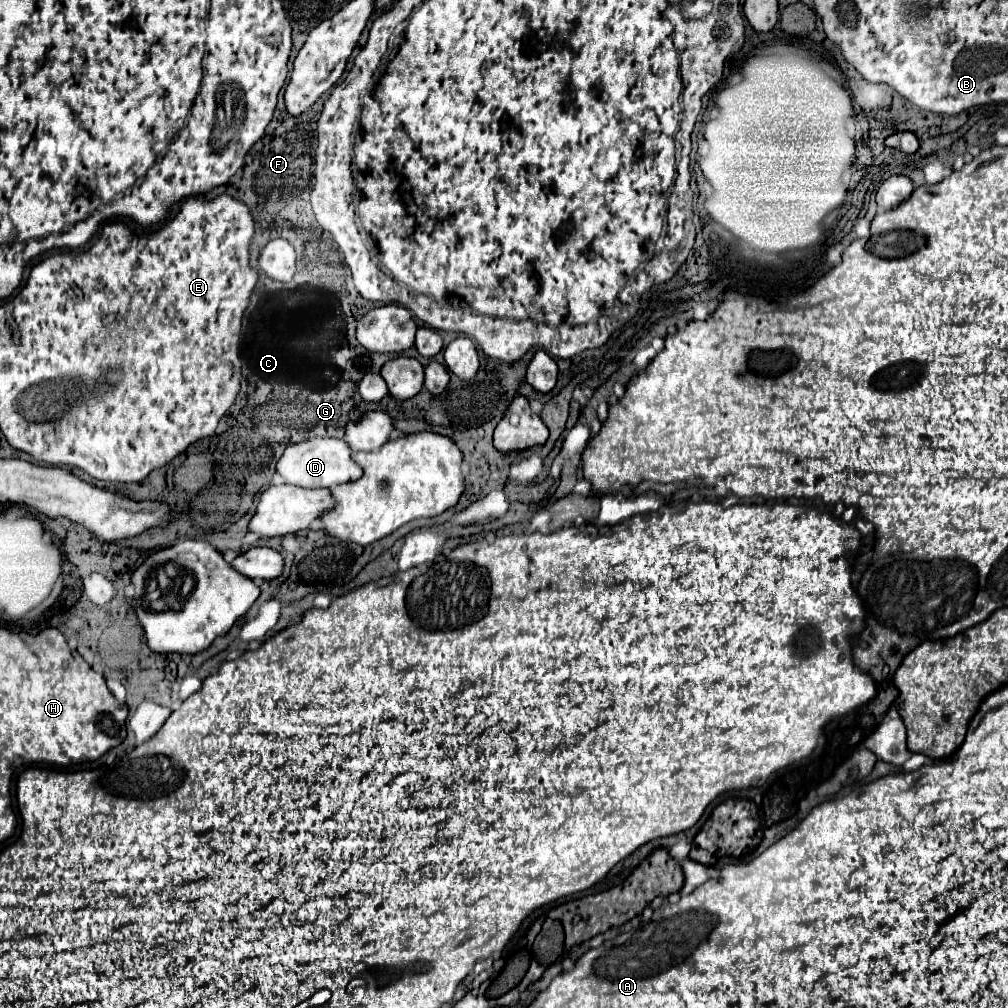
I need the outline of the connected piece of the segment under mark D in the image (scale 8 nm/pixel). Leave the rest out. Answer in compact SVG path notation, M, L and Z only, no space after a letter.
M311 438L299 444L289 444L275 470L285 480L285 484L301 488L331 488L343 482L353 482L363 474L363 470L351 460L349 446L335 438Z

